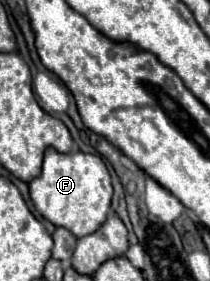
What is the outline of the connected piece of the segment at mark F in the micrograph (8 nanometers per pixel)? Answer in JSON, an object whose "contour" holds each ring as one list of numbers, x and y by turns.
{"contour":[[48,149,44,155,42,175,30,181,30,199,36,211,56,227,68,229,76,239,90,235,102,227,110,213,112,185,110,173,98,155,90,153,58,153]]}

